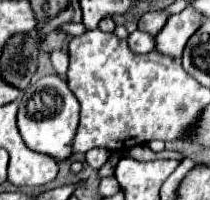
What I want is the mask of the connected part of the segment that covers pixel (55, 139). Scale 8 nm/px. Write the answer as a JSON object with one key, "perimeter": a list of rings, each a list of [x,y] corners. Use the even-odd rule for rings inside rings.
{"perimeter":[[[57,74],[45,76],[35,84],[31,84],[19,102],[17,126],[23,142],[27,144],[27,148],[53,156],[55,160],[65,160],[71,156],[69,146],[75,136],[77,122],[79,122],[79,102],[71,94],[67,82]]]}

